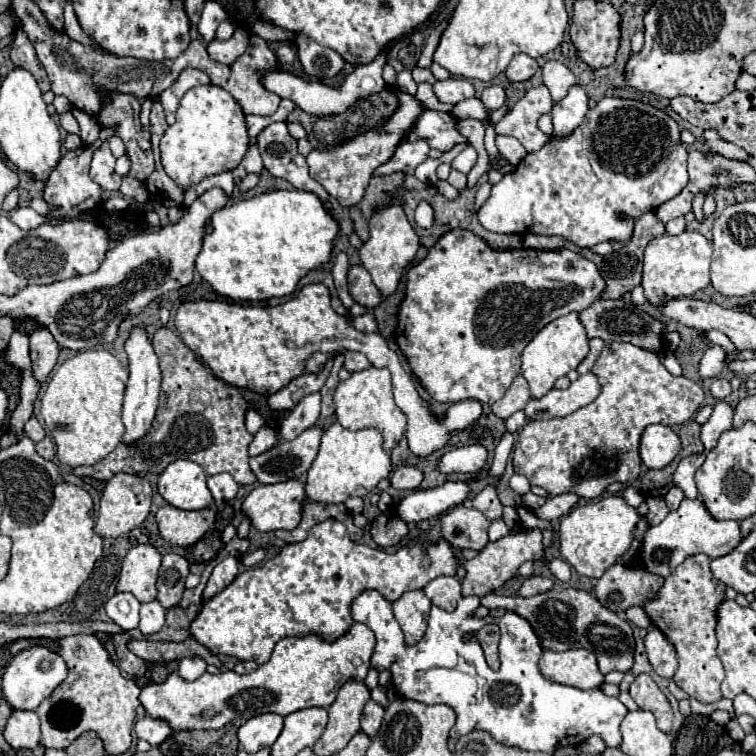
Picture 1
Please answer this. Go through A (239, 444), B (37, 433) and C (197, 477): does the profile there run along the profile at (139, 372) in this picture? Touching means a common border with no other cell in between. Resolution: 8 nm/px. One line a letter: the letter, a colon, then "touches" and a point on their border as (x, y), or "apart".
A: touches (158, 396)
B: apart
C: apart

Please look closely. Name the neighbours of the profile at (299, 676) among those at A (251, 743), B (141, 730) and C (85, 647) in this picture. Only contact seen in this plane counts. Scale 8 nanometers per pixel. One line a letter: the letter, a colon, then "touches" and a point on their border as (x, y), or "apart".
A: touches (262, 714)
B: touches (161, 720)
C: touches (138, 697)

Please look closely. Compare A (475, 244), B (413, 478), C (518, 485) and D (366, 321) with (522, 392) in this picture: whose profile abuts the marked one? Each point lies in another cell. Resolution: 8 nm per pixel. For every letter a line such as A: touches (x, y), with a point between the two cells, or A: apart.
A: touches (506, 390)
B: apart
C: apart
D: apart

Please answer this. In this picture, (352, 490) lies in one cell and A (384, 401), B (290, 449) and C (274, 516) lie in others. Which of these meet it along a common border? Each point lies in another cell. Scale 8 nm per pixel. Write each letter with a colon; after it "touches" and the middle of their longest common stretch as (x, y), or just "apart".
A: touches (364, 428)
B: touches (317, 451)
C: touches (305, 491)

